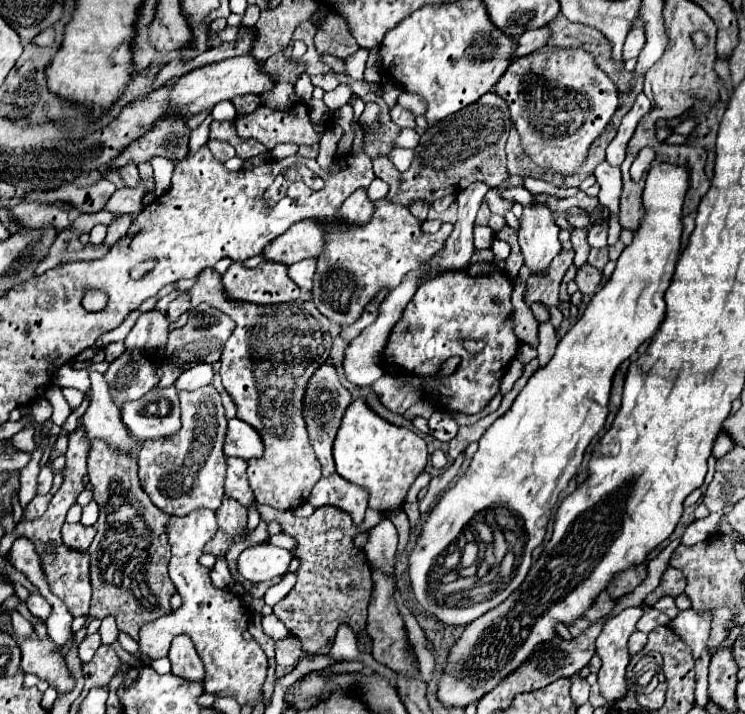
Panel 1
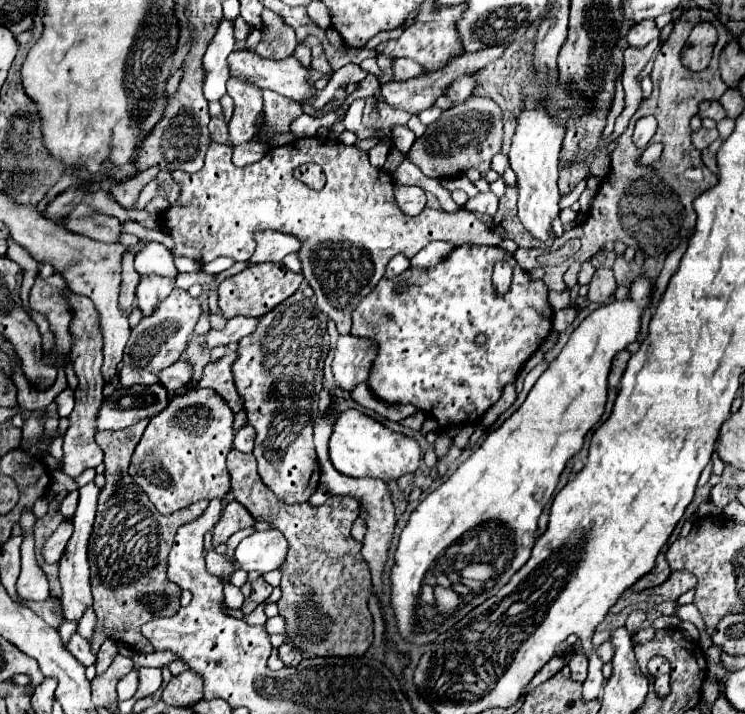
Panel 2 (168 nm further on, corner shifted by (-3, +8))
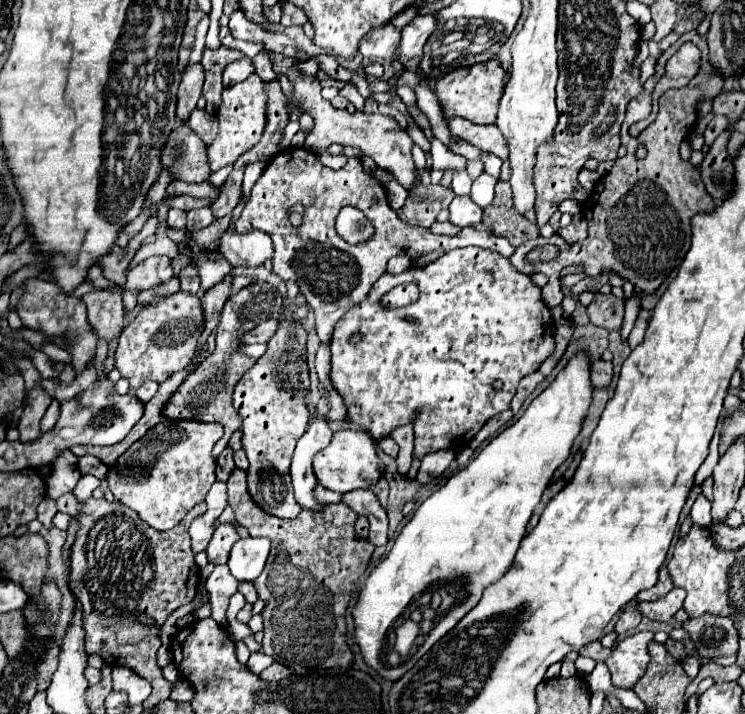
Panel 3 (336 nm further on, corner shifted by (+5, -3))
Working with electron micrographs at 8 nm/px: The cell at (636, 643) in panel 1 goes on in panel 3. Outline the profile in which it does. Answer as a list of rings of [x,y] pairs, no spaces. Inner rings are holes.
[[[632,600],[628,606],[626,606],[626,610],[622,612],[622,616],[620,616],[620,620],[616,622],[616,632],[618,634],[626,634],[626,632],[630,632],[630,630],[634,630],[638,624],[640,624],[640,618],[642,618],[642,614],[634,608],[634,604],[638,604],[636,600]]]

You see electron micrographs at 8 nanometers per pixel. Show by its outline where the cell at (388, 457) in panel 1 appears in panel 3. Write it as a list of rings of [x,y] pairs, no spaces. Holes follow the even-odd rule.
[[[338,430],[332,436],[332,442],[314,456],[314,474],[322,486],[334,492],[350,492],[356,488],[374,486],[384,470],[378,466],[378,454],[370,434],[362,430]]]

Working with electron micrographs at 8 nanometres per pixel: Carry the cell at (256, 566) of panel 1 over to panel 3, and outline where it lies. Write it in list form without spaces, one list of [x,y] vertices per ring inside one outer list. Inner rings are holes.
[[[240,538],[232,546],[232,552],[228,558],[230,574],[240,582],[242,580],[246,580],[246,582],[256,580],[266,566],[268,552],[270,552],[268,538],[246,538],[246,540]]]

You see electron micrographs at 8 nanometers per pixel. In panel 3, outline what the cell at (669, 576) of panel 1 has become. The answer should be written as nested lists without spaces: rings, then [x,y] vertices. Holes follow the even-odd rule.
[[[672,588],[664,598],[656,600],[656,602],[640,602],[638,610],[642,612],[642,616],[646,616],[650,620],[664,622],[664,620],[670,620],[682,608],[684,598],[686,598],[686,590]]]

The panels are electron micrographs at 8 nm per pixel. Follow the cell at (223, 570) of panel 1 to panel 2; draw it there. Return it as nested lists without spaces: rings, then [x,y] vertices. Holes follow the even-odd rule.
[[[226,583],[224,585],[224,601],[226,601],[228,609],[238,611],[242,607],[242,603],[244,603],[244,593],[238,587],[234,587],[232,583]]]

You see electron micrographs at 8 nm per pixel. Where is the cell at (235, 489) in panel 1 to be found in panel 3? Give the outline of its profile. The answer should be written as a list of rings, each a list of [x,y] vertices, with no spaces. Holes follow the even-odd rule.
[[[234,468],[228,478],[228,506],[234,510],[236,522],[244,526],[250,532],[250,536],[264,536],[272,542],[270,560],[264,572],[258,576],[258,580],[254,580],[260,598],[266,600],[266,608],[262,610],[264,654],[270,654],[276,662],[288,666],[294,672],[302,672],[306,668],[350,668],[354,662],[354,652],[346,636],[346,608],[356,590],[356,582],[364,574],[374,552],[374,544],[370,544],[368,540],[358,540],[354,536],[354,522],[358,514],[340,502],[328,504],[318,512],[302,510],[300,516],[294,520],[270,516],[262,508],[258,508],[258,504],[248,494],[246,472],[240,468]]]

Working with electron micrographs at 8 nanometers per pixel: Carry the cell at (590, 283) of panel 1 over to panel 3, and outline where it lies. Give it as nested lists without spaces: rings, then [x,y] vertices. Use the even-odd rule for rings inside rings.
[[[596,292],[592,304],[588,306],[588,318],[596,326],[604,326],[608,330],[618,330],[624,318],[624,300],[614,294]]]

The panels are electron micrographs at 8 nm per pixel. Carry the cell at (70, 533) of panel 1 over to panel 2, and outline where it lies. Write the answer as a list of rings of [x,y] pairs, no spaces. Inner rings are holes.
[[[64,521],[44,543],[42,547],[42,555],[44,555],[44,561],[46,563],[58,563],[64,549],[66,549],[66,543],[72,535],[72,523],[70,521]]]

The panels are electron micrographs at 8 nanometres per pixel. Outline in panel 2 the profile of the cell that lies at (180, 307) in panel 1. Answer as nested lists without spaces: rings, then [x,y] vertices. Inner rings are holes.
[[[174,289],[164,301],[158,303],[152,315],[142,317],[142,321],[132,329],[132,335],[128,339],[128,345],[124,349],[124,367],[120,371],[120,385],[132,387],[132,385],[154,385],[158,383],[158,373],[174,361],[180,359],[184,353],[188,339],[198,323],[202,309],[198,305],[198,299],[190,297],[188,291]]]

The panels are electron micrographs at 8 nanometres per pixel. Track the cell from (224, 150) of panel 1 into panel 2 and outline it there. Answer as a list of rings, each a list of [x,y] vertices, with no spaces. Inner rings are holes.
[[[224,115],[212,117],[212,121],[208,123],[208,129],[210,129],[210,135],[212,135],[214,141],[218,141],[218,143],[226,143],[228,141],[228,129],[226,129]]]

